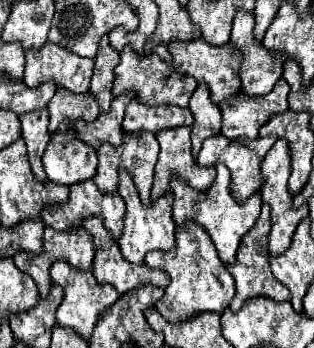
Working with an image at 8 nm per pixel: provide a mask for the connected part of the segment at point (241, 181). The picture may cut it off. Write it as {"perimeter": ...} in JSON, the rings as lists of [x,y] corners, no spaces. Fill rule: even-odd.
{"perimeter":[[[215,135],[203,143],[197,161],[203,167],[215,167],[217,163],[223,163],[231,171],[231,195],[233,195],[233,199],[237,203],[245,203],[247,197],[251,197],[251,193],[255,193],[257,187],[261,185],[259,163],[263,161],[265,153],[271,149],[271,145],[275,141],[277,141],[275,137],[263,137],[263,139],[259,137],[255,141],[227,141],[227,137],[223,137],[223,135]]]}

